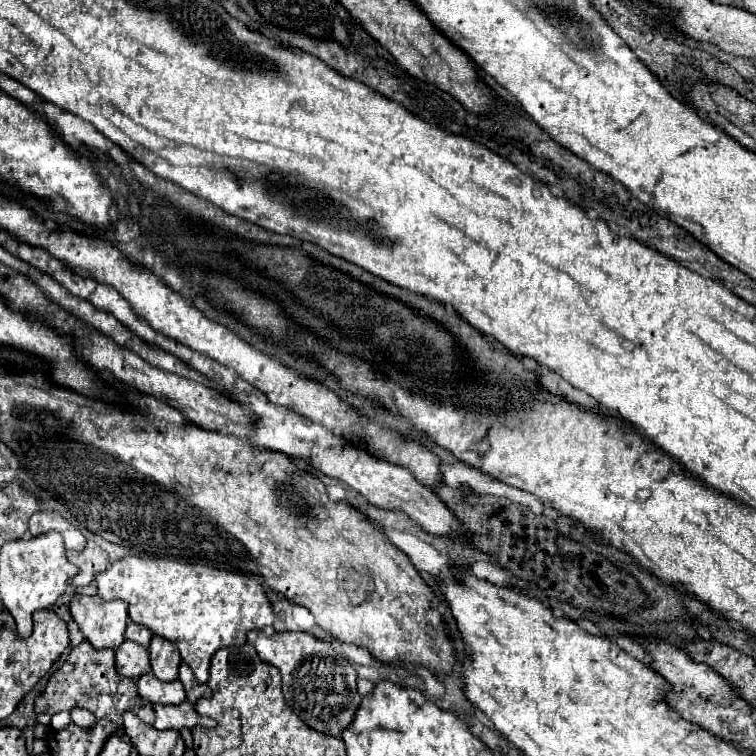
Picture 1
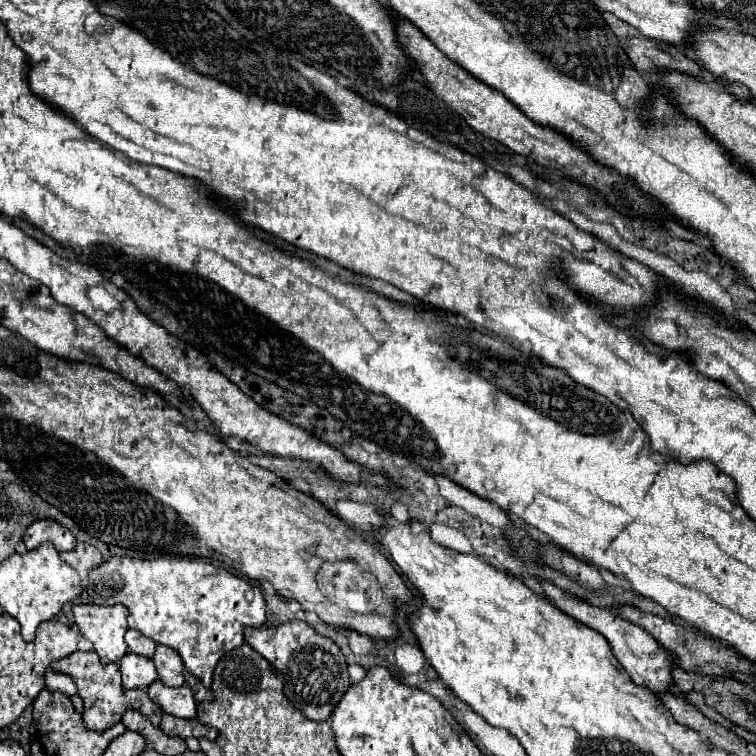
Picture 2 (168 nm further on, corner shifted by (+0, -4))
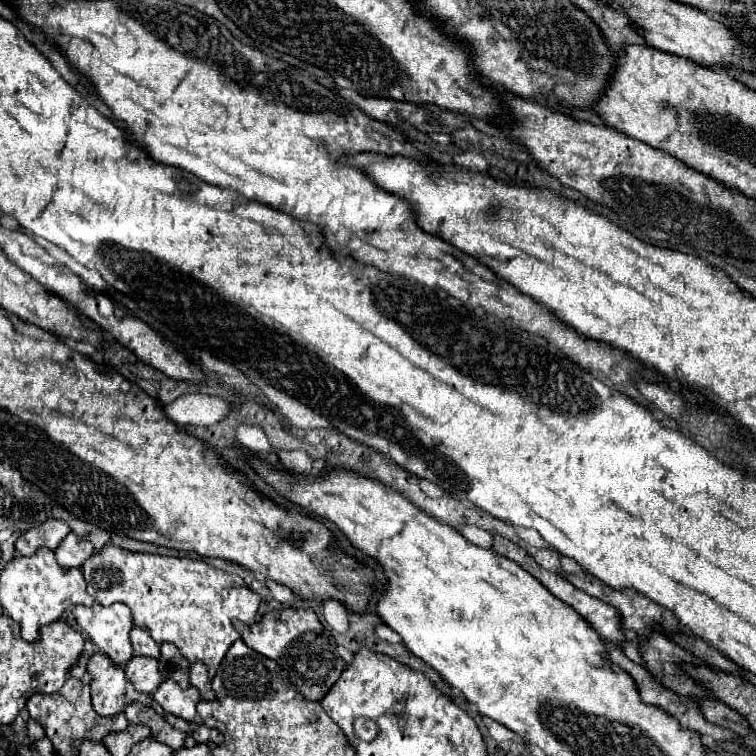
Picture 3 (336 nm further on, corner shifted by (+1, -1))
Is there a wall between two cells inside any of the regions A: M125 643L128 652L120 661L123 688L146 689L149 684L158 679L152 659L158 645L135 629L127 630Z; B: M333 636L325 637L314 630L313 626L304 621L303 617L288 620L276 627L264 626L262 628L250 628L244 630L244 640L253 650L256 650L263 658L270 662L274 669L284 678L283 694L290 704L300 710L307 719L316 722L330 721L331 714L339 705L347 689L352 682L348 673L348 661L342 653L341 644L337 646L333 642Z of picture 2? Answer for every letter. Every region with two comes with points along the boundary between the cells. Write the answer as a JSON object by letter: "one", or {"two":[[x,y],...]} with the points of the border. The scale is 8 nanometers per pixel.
{"A":{"two":[[128,651],[130,650],[135,654],[151,658]]},"B":"one"}

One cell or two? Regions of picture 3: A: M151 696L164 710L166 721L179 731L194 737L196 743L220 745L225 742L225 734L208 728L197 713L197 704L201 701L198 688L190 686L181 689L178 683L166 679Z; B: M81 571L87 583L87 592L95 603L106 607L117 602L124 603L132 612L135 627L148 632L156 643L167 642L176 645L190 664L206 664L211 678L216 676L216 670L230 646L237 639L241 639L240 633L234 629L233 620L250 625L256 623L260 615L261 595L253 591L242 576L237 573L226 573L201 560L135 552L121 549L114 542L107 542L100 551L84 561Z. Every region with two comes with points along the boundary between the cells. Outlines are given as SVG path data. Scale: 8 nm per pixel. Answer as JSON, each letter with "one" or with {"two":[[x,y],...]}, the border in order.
{"A":{"two":[[164,715],[171,713],[186,720],[202,724]]},"B":"one"}

